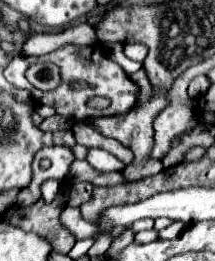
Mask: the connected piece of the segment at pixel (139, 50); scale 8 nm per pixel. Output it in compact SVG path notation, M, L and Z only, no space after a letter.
M126 44L124 46L124 54L130 58L130 60L134 60L134 62L144 62L144 58L146 58L146 48L144 46L140 46L140 44Z

